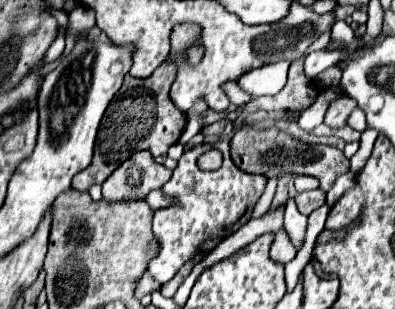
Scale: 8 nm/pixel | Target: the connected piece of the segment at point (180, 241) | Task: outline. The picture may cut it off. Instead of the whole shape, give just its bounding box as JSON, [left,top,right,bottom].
[148,140,266,284]

